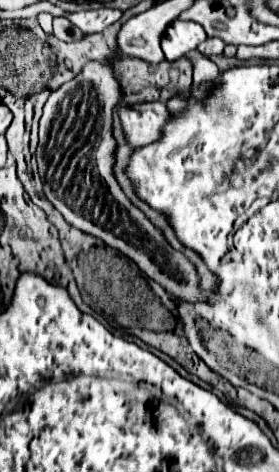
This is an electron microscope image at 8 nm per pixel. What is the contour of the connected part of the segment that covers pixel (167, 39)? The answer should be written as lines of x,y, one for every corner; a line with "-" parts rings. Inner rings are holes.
172,21
162,37
162,51
168,61
180,59
184,53
192,51
206,39
204,29
194,21

